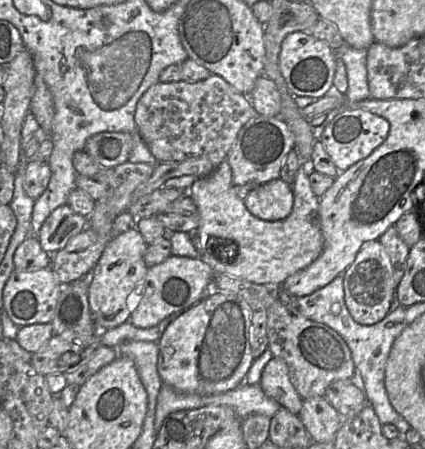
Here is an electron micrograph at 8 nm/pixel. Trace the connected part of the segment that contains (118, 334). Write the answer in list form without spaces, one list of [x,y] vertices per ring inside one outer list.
[[[175,312],[163,319],[156,326],[150,328],[137,328],[126,321],[114,329],[101,330],[101,344],[107,347],[117,347],[126,341],[150,341],[158,343],[167,326],[183,312]]]

